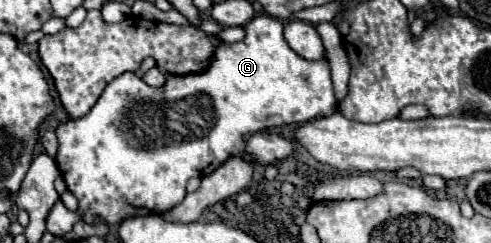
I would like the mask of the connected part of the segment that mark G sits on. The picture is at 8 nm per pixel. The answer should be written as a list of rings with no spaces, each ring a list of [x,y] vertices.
[[[256,16],[250,20],[248,26],[244,26],[246,30],[246,38],[242,42],[236,44],[222,44],[216,48],[208,70],[204,70],[202,74],[188,74],[188,76],[166,76],[166,84],[162,88],[152,88],[148,86],[142,78],[138,78],[136,74],[122,74],[118,78],[114,78],[114,82],[110,82],[104,90],[104,94],[98,98],[98,102],[92,106],[92,110],[78,118],[78,120],[70,120],[66,124],[60,124],[56,128],[58,140],[60,140],[60,148],[58,148],[58,156],[56,156],[56,164],[62,172],[62,178],[68,186],[68,190],[80,200],[80,208],[78,212],[84,214],[84,222],[92,224],[94,216],[100,216],[104,222],[108,224],[120,224],[124,218],[130,216],[148,216],[148,214],[164,214],[170,212],[174,206],[178,206],[184,196],[186,196],[186,182],[192,176],[208,176],[212,174],[222,162],[226,162],[230,156],[244,152],[244,136],[246,134],[254,134],[272,126],[284,126],[284,124],[304,124],[310,122],[314,118],[320,116],[330,116],[332,112],[336,112],[338,102],[334,98],[334,90],[332,90],[332,80],[330,80],[330,66],[326,60],[320,62],[310,62],[304,60],[302,56],[298,56],[286,42],[284,38],[284,22],[278,18],[270,18],[270,16]]]

